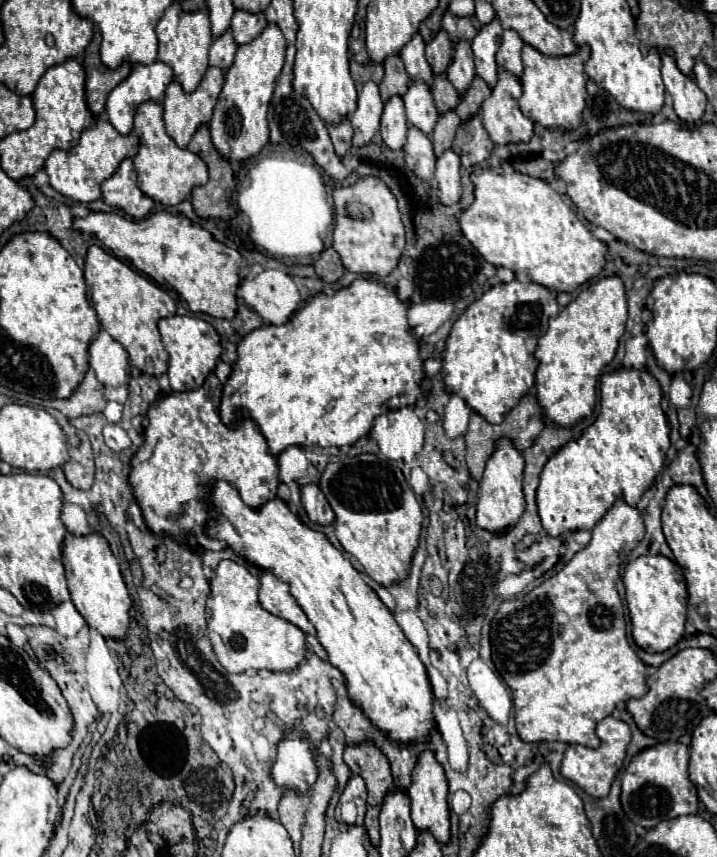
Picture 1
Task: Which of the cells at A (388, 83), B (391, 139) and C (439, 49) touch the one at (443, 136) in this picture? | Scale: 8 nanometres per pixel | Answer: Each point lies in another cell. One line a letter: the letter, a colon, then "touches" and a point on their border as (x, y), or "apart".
A: apart
B: apart
C: apart

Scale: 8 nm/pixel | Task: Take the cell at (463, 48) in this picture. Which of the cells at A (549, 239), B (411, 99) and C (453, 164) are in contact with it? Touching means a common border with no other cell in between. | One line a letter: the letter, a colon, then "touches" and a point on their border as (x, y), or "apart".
A: apart
B: apart
C: apart

